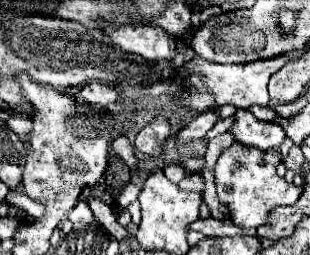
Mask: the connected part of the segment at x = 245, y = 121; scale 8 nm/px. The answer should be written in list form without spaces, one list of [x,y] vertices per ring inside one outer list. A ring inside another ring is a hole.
[[[239,110],[235,112],[235,126],[231,130],[235,138],[243,144],[253,144],[259,146],[261,150],[271,150],[271,148],[281,148],[283,140],[287,138],[283,126],[277,122],[263,122],[253,118],[251,112]]]

